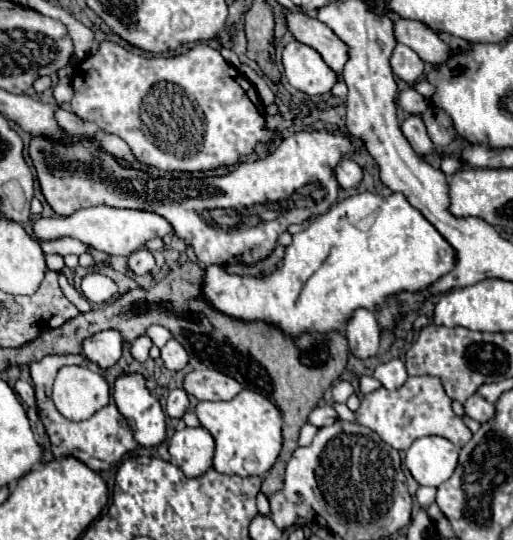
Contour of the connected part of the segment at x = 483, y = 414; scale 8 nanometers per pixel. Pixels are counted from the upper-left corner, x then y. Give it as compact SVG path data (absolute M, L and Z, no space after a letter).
M474 393L472 397L466 399L464 403L464 409L466 409L466 415L476 419L476 421L488 421L492 415L494 415L494 405L488 403L484 397L480 397L478 393Z

